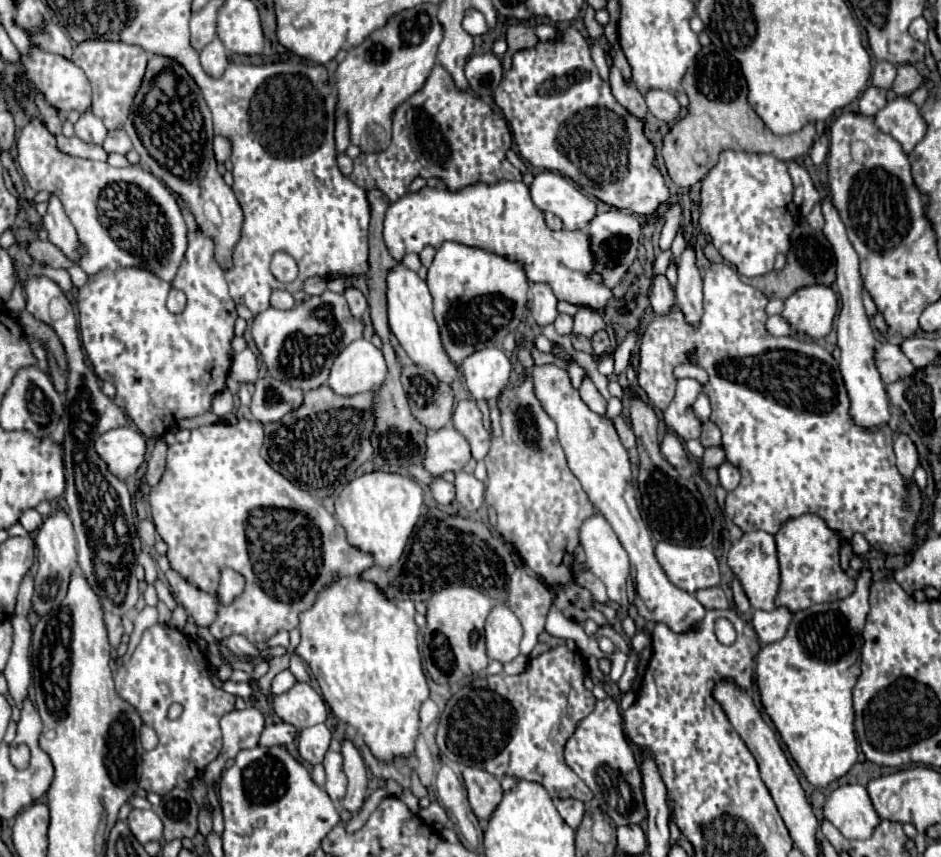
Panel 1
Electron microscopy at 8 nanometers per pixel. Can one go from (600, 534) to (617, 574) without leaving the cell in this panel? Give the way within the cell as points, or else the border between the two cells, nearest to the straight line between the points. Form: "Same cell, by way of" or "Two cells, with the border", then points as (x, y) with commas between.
Same cell, by way of (615, 571)

